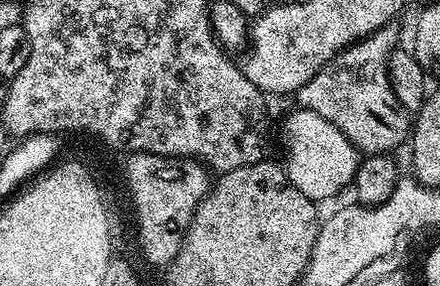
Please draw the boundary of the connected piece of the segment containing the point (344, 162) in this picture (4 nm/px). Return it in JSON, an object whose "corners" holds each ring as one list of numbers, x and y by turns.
{"corners":[[299,107,296,110,296,113,289,114,283,121,283,133,287,136,287,178,291,180,293,187,297,187,297,191,301,191,301,195,305,195,313,202,322,203,326,197,337,196,346,185,348,188,354,182,361,154,344,133,333,127,333,123,321,119,321,115,317,115,312,109]]}

